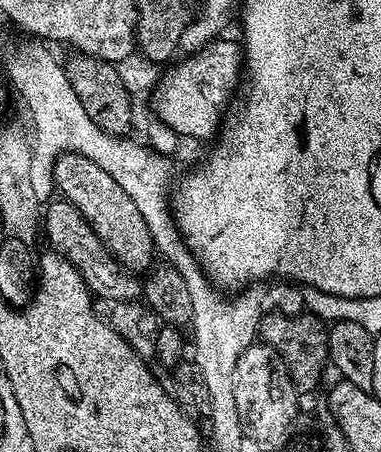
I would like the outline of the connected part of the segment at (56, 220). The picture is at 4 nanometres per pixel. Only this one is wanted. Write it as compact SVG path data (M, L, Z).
M58 200L59 202L46 203L45 209L41 214L41 230L51 241L50 249L54 253L63 255L67 261L72 262L77 268L77 272L87 285L87 289L91 291L96 299L110 300L113 302L125 302L135 300L140 297L141 286L138 281L134 282L132 275L124 270L101 244L101 240L97 236L97 232L93 232L93 228L85 220L85 216L81 216L81 212L77 212L77 208L66 200Z

